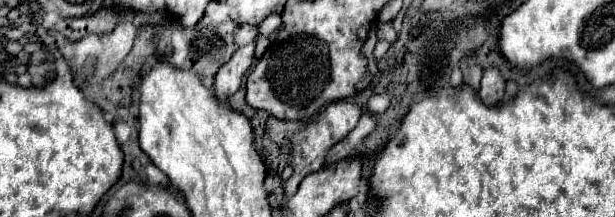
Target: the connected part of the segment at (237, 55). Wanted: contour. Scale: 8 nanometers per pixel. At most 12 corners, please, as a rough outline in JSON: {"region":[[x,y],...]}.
{"region":[[254,44],[242,46],[214,76],[214,92],[226,100],[254,64]]}

